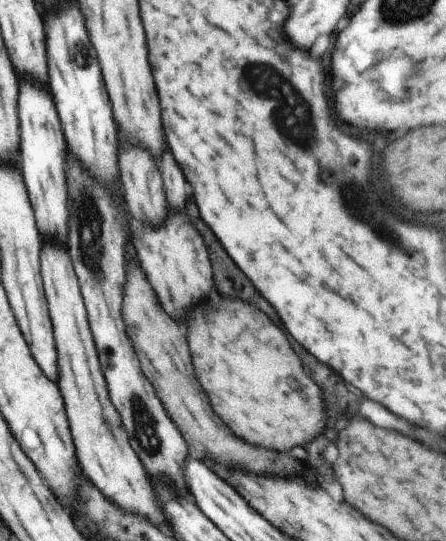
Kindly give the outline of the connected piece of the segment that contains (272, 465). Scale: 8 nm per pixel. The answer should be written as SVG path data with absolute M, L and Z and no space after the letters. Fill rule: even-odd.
M129 265L129 271L126 269L126 279L123 317L127 321L127 333L139 355L143 373L155 387L157 397L161 399L173 424L178 427L186 441L189 458L201 460L205 455L207 459L219 463L219 470L228 468L229 470L244 470L255 475L271 475L271 477L285 477L285 475L303 477L305 469L297 459L291 459L277 451L253 447L241 441L239 437L231 433L231 429L227 429L227 425L219 417L215 417L215 411L211 409L211 403L205 397L203 387L199 385L199 381L195 381L195 371L193 371L191 355L187 347L187 329L183 325L179 325L177 329L177 323L161 309L155 297L155 291L147 283L139 265ZM205 405L207 405L207 421L205 421Z

